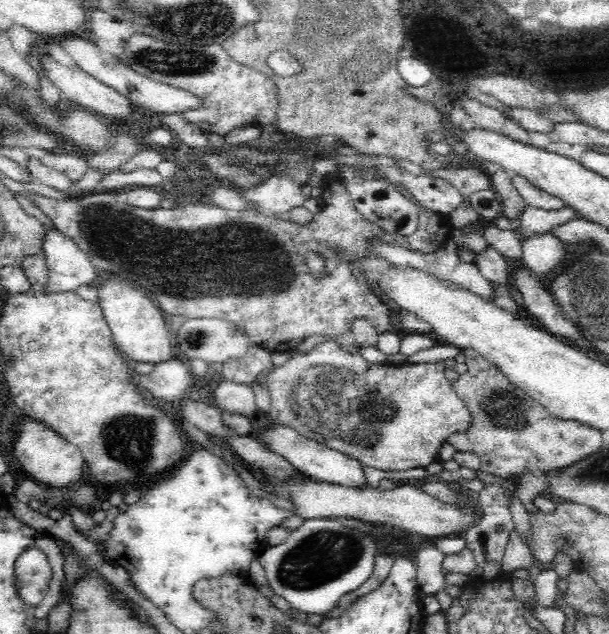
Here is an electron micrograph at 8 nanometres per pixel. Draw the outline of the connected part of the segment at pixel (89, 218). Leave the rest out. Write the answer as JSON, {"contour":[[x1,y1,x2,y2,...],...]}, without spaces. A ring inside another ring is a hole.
{"contour":[[339,173,325,177,317,191,320,211,307,224,297,224,284,217,262,215,251,208,244,211,225,209,208,204,202,199,200,201,200,198,172,209,144,209,129,202,120,204,115,192,94,191,79,200,71,198,61,202,36,194,27,196,53,221,57,231,71,237,87,254,97,272,111,272,115,274,115,278,123,276,123,284,145,288,149,297,167,317,185,315,189,319,225,320,246,335,253,345,272,352,292,351,305,338,324,334,330,336,346,353,355,354,360,349,350,329,355,319,368,320,380,333,393,330,393,308,389,308,377,296,373,286,369,286,367,273,363,269,363,264,371,256,369,242,375,240,398,244,410,251,431,254,439,251,456,232,450,215,434,213,417,204,418,228,415,233,408,236,385,233,355,208,349,196,348,185],[307,251,327,256,327,274,323,278,315,278,305,266,303,255]]}

